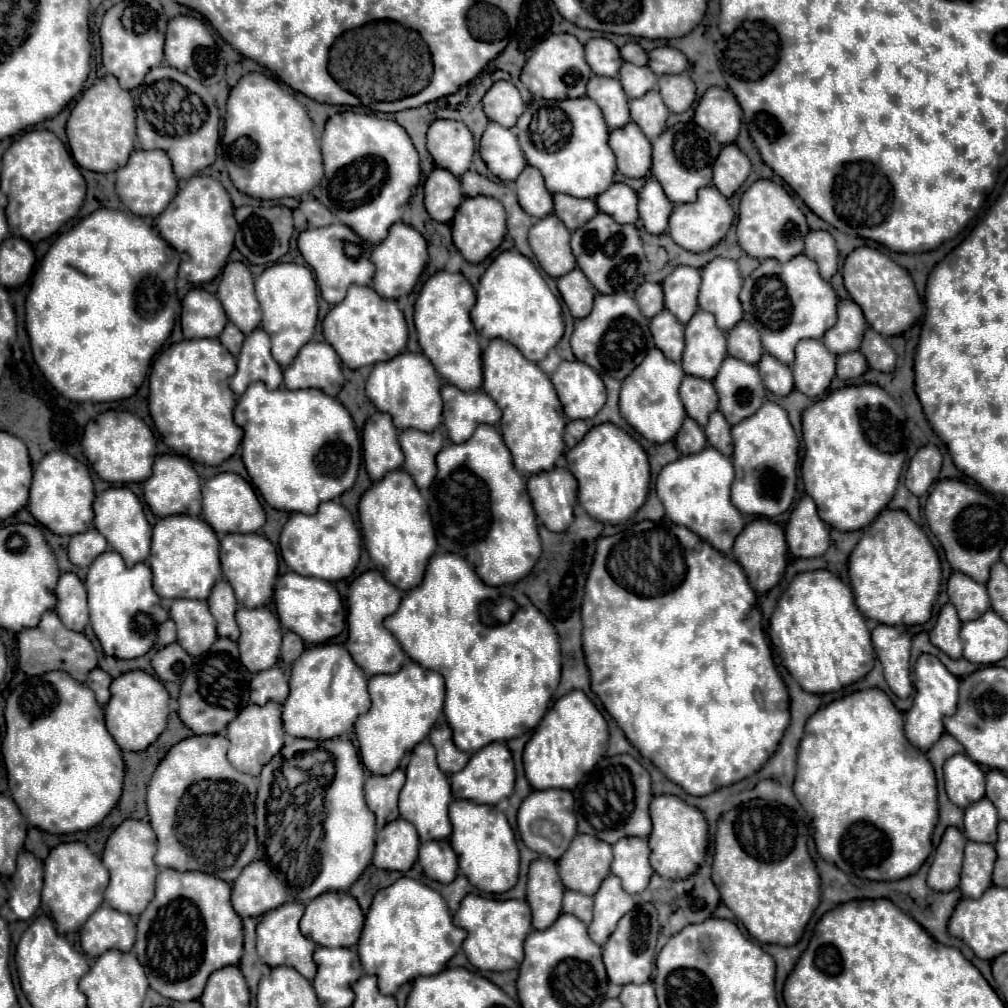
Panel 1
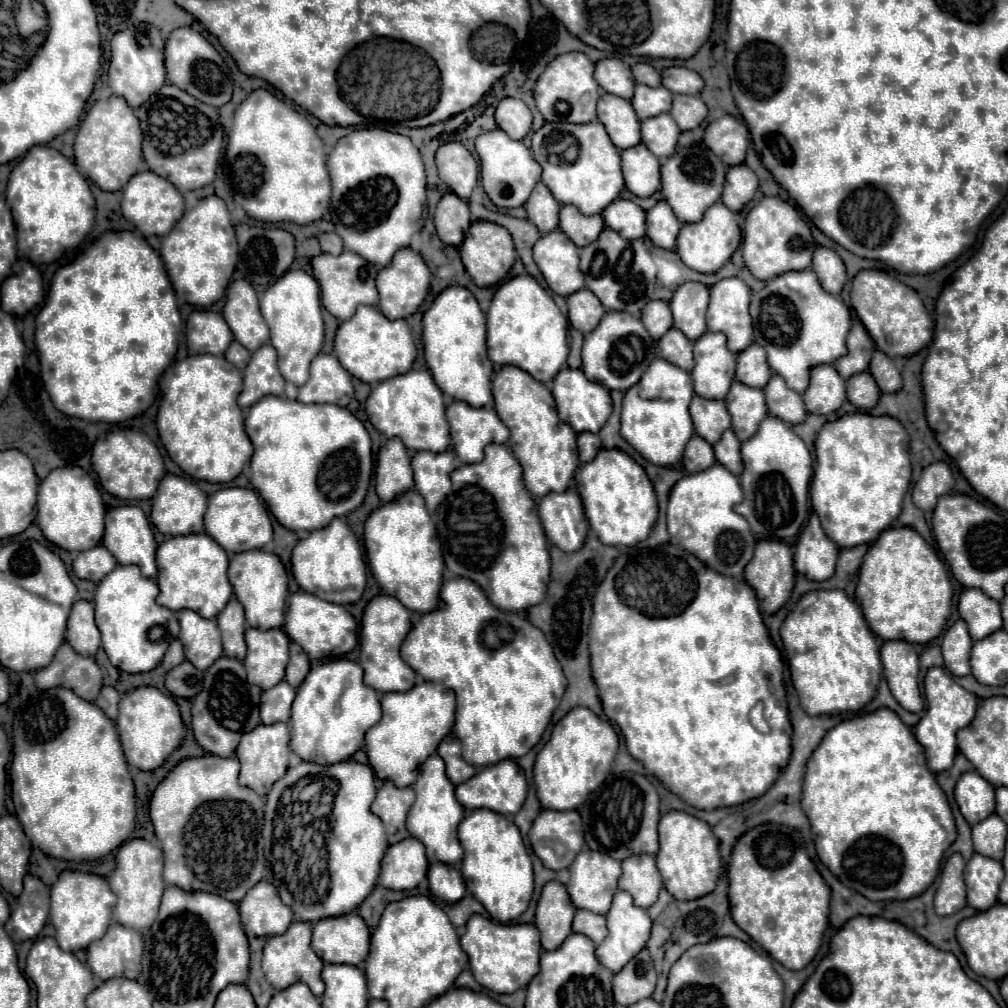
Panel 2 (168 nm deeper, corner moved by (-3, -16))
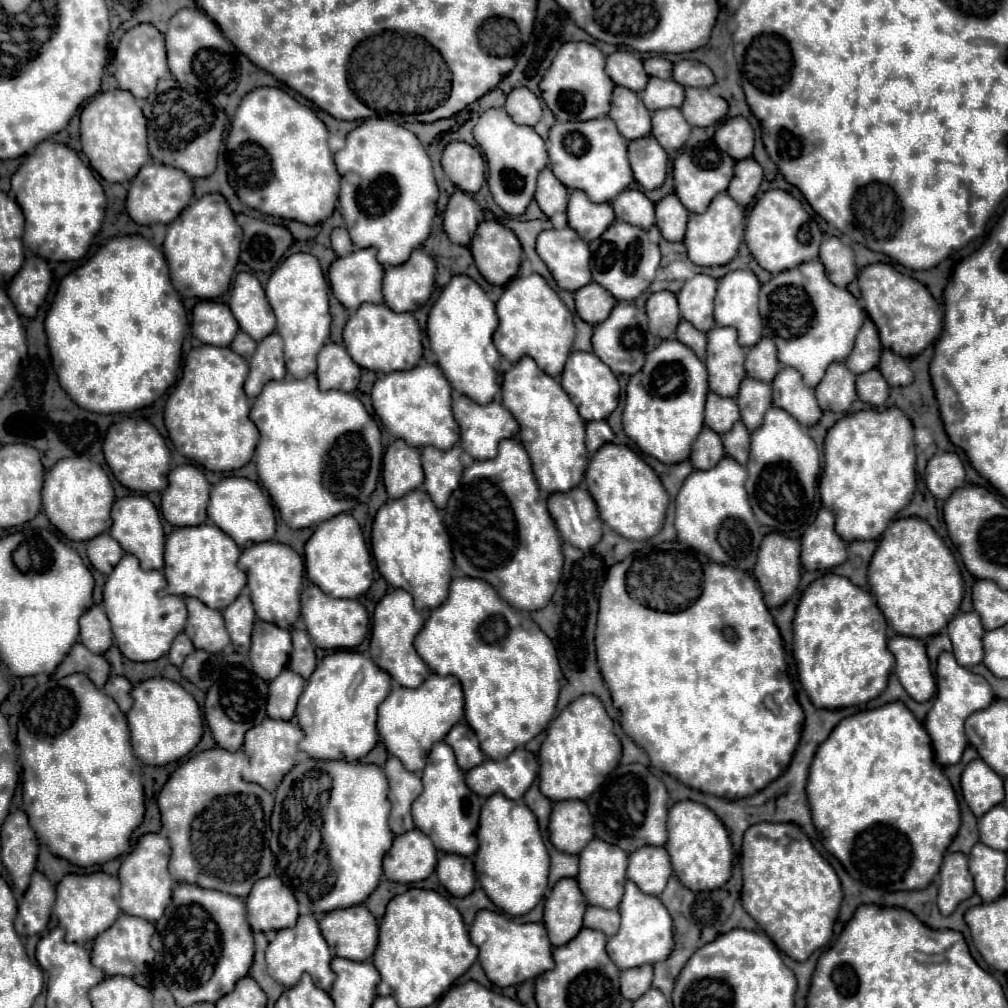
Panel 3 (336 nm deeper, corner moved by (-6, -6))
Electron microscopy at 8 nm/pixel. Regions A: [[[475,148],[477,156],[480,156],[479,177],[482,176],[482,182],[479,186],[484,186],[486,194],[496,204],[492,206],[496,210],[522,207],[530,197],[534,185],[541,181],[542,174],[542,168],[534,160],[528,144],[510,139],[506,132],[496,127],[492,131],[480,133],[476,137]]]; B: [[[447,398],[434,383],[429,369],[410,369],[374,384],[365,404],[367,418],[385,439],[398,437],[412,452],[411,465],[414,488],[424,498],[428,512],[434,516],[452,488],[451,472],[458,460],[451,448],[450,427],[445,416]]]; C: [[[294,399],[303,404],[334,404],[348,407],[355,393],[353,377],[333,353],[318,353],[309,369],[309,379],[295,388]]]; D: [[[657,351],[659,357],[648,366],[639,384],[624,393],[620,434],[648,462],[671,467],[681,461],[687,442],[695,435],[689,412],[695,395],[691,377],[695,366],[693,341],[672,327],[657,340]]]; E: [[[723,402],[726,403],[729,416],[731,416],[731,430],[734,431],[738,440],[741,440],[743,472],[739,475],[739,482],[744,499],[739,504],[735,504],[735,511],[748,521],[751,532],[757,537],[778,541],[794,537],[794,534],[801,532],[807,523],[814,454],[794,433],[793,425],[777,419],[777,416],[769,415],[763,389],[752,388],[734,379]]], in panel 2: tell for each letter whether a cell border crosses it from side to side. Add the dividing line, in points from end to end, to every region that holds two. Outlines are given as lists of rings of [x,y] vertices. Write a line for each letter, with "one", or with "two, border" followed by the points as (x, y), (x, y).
A: one
B: two, border (450, 449), (442, 451), (420, 449), (412, 452)
C: one
D: two, border (659, 357), (682, 367), (690, 373)
E: two, border (768, 415), (759, 423), (754, 434), (741, 442)

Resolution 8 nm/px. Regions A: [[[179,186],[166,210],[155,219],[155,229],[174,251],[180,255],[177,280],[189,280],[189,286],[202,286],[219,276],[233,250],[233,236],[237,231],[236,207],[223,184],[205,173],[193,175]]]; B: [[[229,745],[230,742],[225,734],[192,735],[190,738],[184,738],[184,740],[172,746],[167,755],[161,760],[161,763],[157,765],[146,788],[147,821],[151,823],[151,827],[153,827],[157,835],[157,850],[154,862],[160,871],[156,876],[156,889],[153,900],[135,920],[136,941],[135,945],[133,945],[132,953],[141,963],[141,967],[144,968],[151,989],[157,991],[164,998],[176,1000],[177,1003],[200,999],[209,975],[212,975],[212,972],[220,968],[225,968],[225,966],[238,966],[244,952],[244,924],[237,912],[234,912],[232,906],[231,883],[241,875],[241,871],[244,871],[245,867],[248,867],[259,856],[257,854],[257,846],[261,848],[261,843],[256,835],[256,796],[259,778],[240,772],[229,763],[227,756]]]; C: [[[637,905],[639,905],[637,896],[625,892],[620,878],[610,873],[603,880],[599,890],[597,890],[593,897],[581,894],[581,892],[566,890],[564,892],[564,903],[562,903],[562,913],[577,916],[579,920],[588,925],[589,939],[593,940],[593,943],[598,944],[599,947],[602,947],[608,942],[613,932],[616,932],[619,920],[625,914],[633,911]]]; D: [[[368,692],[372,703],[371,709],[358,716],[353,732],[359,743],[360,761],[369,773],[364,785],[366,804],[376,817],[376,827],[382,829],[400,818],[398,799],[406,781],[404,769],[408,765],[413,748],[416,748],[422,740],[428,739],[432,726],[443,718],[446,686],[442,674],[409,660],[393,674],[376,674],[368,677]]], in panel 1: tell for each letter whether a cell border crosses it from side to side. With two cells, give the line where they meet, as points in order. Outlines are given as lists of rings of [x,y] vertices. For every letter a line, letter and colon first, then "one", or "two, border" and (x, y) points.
A: one
B: two, border (160, 869), (170, 867), (177, 870), (198, 870), (205, 874), (214, 875), (230, 884)
C: two, border (593, 897), (592, 920), (587, 924)
D: two, border (403, 769), (398, 768), (387, 774), (369, 774)

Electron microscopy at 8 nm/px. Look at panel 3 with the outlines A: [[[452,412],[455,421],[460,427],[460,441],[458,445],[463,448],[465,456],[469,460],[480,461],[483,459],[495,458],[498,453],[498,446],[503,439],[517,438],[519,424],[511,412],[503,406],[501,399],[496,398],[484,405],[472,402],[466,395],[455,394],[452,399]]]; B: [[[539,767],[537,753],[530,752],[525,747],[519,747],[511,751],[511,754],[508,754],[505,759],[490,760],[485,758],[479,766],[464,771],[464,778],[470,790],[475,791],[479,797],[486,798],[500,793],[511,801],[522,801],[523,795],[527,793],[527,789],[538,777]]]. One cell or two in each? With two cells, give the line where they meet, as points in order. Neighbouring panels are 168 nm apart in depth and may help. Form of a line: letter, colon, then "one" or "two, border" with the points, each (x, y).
A: one
B: one

